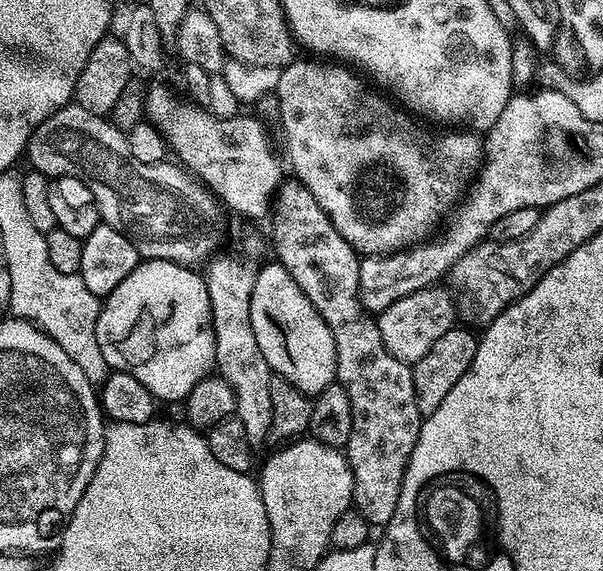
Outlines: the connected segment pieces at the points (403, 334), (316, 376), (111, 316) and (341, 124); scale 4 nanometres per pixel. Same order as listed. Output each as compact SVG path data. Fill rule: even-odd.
M433 286L423 288L414 294L406 294L406 298L398 298L394 306L387 308L385 312L376 316L376 325L382 334L382 342L394 358L398 358L403 364L413 365L446 334L446 330L457 327L458 313L456 310L455 295L447 287Z
M271 262L259 269L254 282L254 294L250 298L250 322L254 326L254 338L258 338L258 347L272 368L275 375L289 380L298 390L302 390L310 398L317 392L326 390L336 380L336 343L334 334L330 334L330 326L322 322L322 314L314 310L310 298L302 294L298 282L290 278L287 270L278 262Z
M141 259L139 266L134 270L130 270L130 274L126 274L126 278L122 278L122 282L118 282L118 286L114 286L114 290L108 296L103 297L100 313L96 319L98 350L102 350L103 363L105 365L109 364L107 366L109 369L125 372L134 378L138 378L138 382L142 382L142 386L146 386L146 390L150 390L150 394L160 402L164 402L164 400L177 400L177 402L187 400L190 390L194 390L194 386L198 386L198 382L202 382L202 378L213 375L216 366L210 300L208 291L205 288L204 277L199 271L195 272L196 270L195 267L175 264L169 260Z
M296 58L293 59L291 64L284 65L280 69L280 77L278 78L277 88L274 91L275 98L280 99L280 124L284 127L284 148L288 151L288 160L292 163L293 174L296 175L293 177L303 184L310 194L314 194L318 206L322 206L322 210L330 218L334 230L338 230L338 234L342 234L342 238L346 238L346 242L350 242L350 246L358 254L383 256L423 241L428 234L426 232L435 224L436 219L440 216L440 211L447 206L448 200L455 192L456 183L460 180L460 167L463 164L470 163L475 156L477 159L481 155L481 137L476 134L463 134L458 130L452 130L444 134L448 136L435 136L432 132L423 132L419 128L421 125L409 113L401 110L395 103L389 102L383 95L377 94L371 87L368 87L369 89L363 88L356 81L357 73L355 71L349 70L336 62L317 62L315 59L312 60Z

